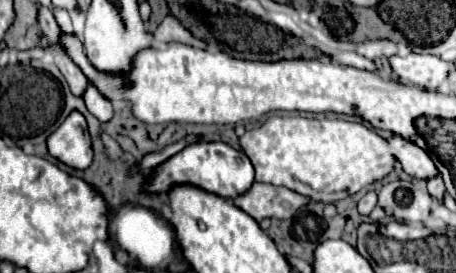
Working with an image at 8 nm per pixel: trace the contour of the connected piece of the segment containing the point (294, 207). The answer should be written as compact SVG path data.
M255 182L247 192L235 198L235 206L247 212L255 222L263 218L291 218L309 200L287 188Z

